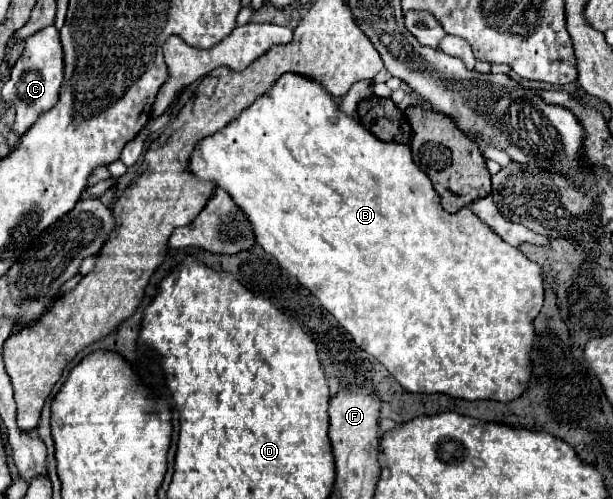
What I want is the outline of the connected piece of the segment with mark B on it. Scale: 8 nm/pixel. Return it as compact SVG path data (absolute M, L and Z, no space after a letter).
M284 73L272 85L272 89L268 89L248 109L244 109L238 119L220 129L220 133L200 141L190 159L190 171L200 179L216 181L218 187L226 189L232 195L236 205L250 219L256 233L256 243L266 253L276 257L280 267L288 269L292 277L296 277L306 289L310 289L310 293L320 299L322 307L330 311L336 321L352 335L354 343L374 359L378 359L406 391L422 393L426 389L426 395L446 393L450 397L466 401L492 399L504 403L518 399L518 395L526 391L526 383L530 383L532 375L530 351L536 337L532 323L544 303L544 279L540 267L532 263L520 249L502 241L468 207L460 209L454 215L446 213L432 187L432 181L412 161L410 149L400 143L384 143L374 139L374 135L366 131L358 119L338 111L336 99L330 99L328 91L318 81L296 73Z

